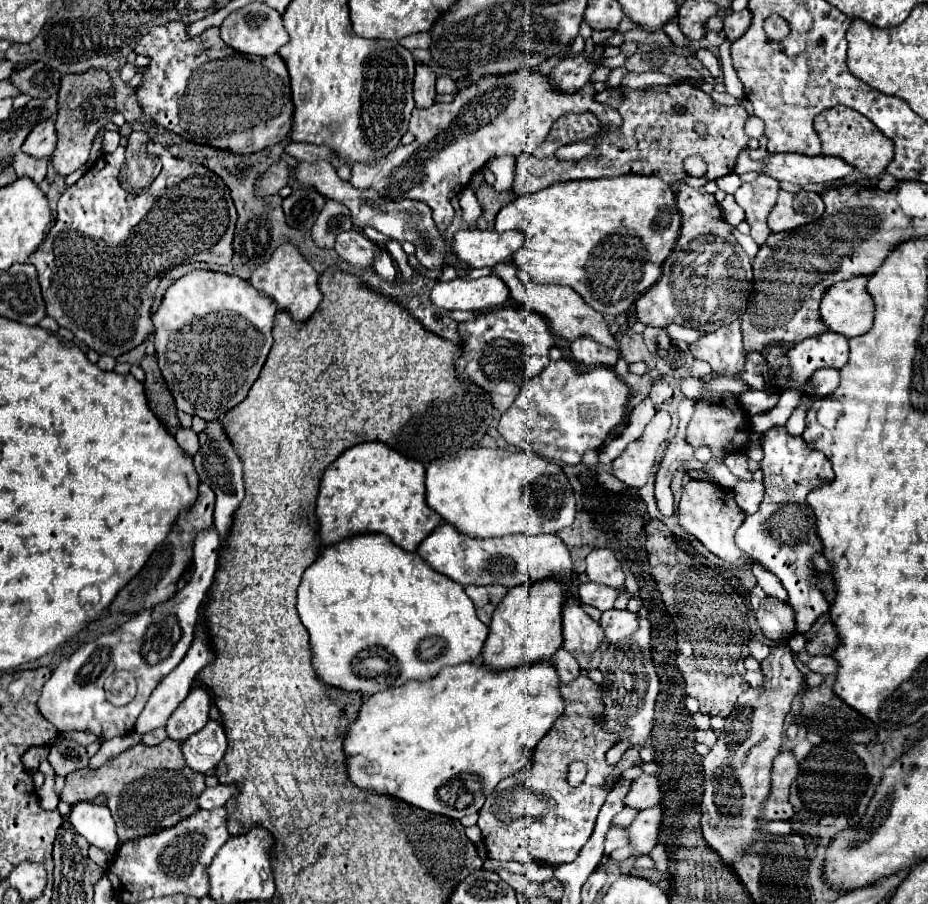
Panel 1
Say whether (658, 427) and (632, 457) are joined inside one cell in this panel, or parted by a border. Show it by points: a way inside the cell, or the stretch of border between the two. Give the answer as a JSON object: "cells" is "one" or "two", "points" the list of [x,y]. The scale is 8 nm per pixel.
{"cells":"one","points":[[652,447]]}

